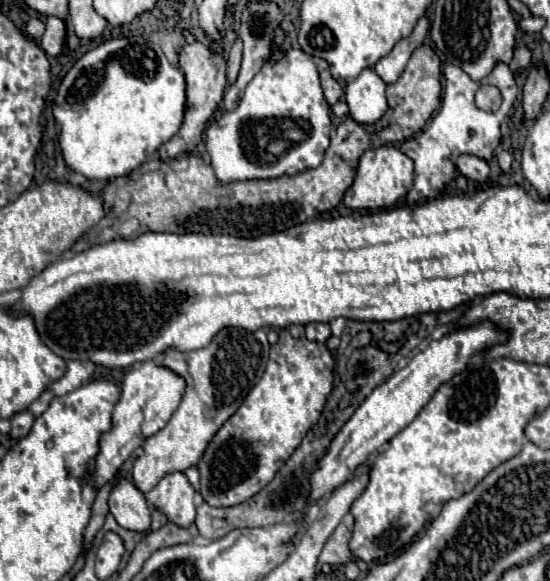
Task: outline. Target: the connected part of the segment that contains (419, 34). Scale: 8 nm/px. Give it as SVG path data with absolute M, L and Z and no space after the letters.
M420 18L412 36L408 38L402 38L388 56L384 56L376 66L376 74L386 82L386 84L392 84L400 78L400 74L404 72L406 68L406 62L410 58L410 54L422 44L422 40L426 38L426 32L428 32L428 20L426 18Z

